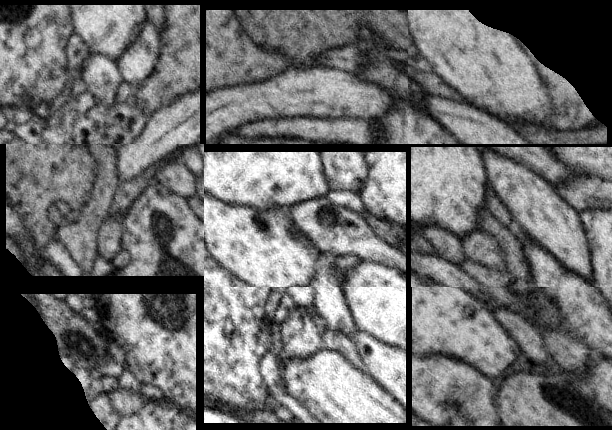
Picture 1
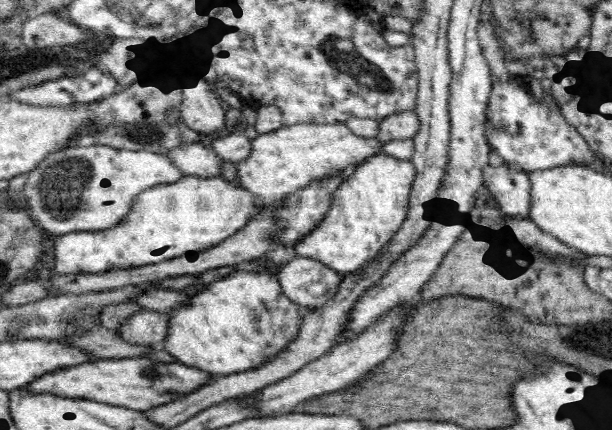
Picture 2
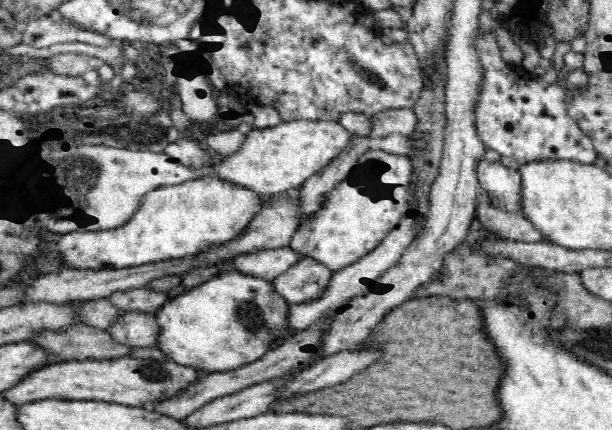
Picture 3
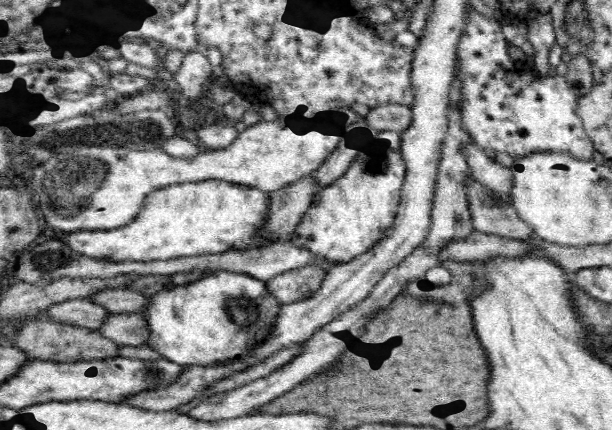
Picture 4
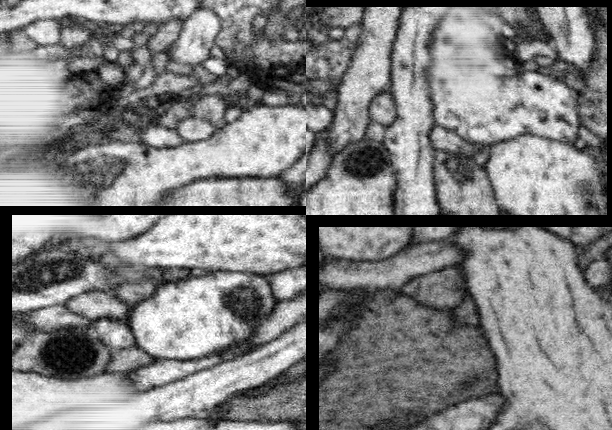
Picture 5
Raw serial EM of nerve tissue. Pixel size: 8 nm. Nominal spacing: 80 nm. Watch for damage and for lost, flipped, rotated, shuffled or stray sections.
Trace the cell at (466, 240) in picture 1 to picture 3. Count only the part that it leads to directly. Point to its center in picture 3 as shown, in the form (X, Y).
(140, 329)

